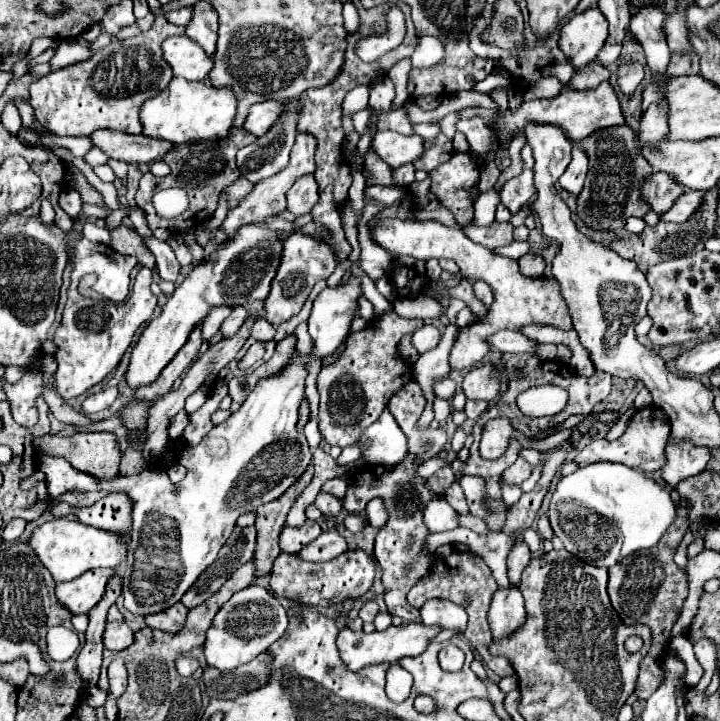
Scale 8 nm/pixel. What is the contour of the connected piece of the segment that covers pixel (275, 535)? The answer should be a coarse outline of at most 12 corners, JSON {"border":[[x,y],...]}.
{"border":[[313,465],[277,501],[257,509],[257,579],[281,553],[279,533]]}

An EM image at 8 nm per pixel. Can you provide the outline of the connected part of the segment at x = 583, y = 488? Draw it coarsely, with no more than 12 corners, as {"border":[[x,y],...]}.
{"border":[[621,463],[563,477],[549,521],[597,567],[657,545],[667,487]]}

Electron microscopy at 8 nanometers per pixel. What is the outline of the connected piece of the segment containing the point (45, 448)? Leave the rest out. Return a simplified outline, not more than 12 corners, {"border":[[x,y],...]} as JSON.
{"border":[[47,433],[35,447],[97,479],[119,475],[113,433]]}

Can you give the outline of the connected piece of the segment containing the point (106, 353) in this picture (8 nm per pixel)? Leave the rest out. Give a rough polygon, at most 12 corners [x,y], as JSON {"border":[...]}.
{"border":[[75,243],[75,269],[53,337],[53,387],[65,401],[117,367],[151,319],[152,271],[125,305],[79,295],[97,247]]}

